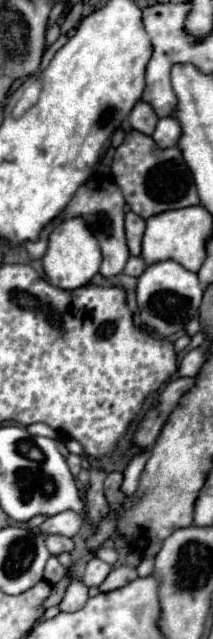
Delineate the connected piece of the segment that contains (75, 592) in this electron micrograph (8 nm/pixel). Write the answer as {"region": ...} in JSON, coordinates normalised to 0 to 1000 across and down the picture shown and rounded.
{"region":[[[338,906],[272,950],[282,956],[366,956],[404,947],[404,941],[413,941],[413,919],[376,906]]]}

